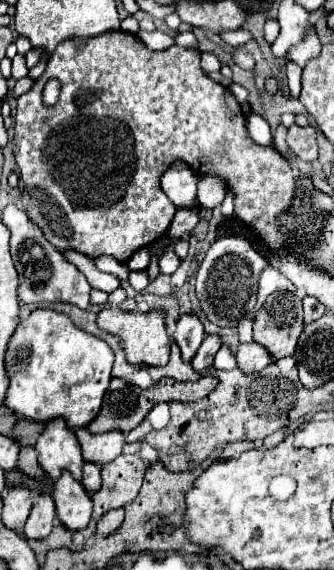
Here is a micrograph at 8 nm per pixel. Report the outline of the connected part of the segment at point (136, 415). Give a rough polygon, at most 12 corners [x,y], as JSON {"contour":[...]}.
{"contour":[[113,378],[93,434],[127,434],[155,404],[201,400],[219,380],[161,380],[141,390]]}

